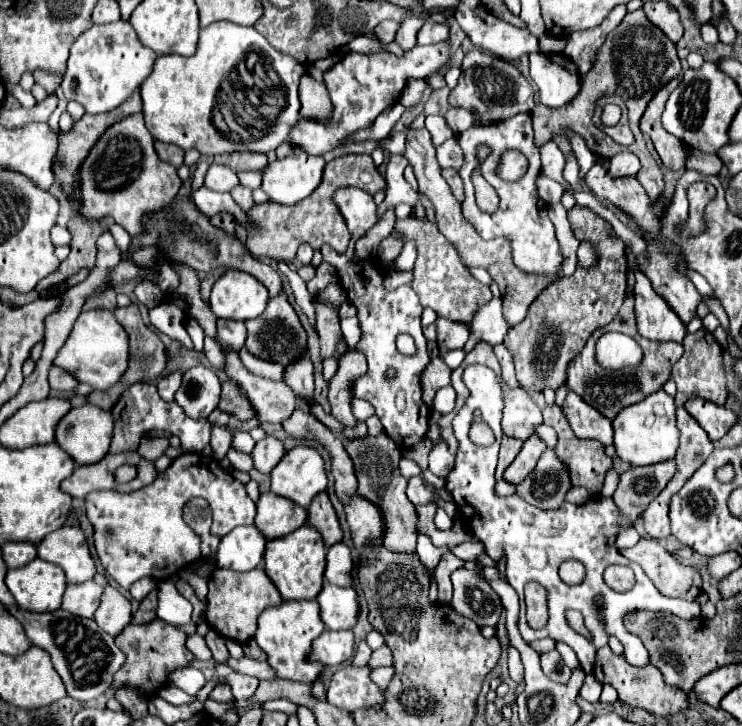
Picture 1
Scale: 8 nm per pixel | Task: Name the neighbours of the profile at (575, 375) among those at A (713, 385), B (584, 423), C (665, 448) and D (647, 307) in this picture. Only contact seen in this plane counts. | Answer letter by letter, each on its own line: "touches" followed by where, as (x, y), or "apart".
A: touches (678, 360)
B: touches (591, 405)
C: touches (636, 402)
D: touches (640, 332)

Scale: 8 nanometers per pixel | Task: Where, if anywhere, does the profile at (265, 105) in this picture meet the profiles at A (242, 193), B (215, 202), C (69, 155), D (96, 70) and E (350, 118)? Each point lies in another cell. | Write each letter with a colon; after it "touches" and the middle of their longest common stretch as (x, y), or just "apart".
A: apart
B: apart
C: touches (141, 99)
D: touches (150, 72)
E: touches (292, 128)

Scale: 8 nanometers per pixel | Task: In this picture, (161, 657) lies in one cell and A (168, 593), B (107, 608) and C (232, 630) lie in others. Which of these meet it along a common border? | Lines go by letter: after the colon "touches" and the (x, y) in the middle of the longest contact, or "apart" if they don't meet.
A: touches (168, 622)
B: touches (123, 629)
C: apart

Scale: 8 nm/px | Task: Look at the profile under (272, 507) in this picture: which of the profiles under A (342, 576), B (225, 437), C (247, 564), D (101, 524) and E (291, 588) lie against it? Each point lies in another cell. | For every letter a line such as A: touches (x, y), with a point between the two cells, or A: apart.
A: apart
B: apart
C: touches (261, 532)
D: touches (255, 513)
E: touches (288, 533)

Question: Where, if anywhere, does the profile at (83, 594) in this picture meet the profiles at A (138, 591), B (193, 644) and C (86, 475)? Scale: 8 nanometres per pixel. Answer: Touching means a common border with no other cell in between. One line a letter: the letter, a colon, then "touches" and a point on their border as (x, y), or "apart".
A: apart
B: apart
C: apart

